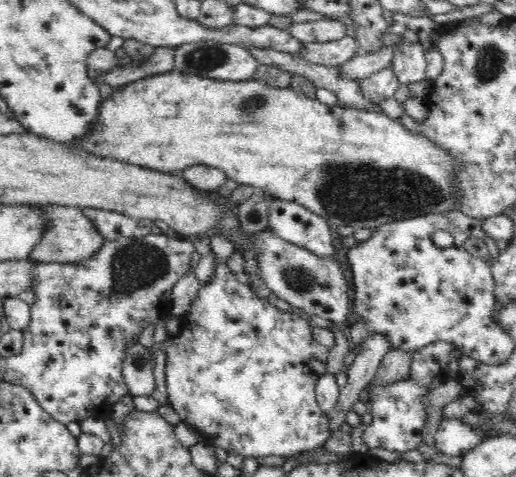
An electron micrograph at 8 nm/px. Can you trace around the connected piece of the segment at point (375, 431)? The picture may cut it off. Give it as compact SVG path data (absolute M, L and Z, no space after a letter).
M406 378L390 387L379 387L368 390L364 398L367 401L373 419L362 431L361 441L369 449L383 448L390 452L406 453L417 449L421 444L421 430L427 420L425 414L425 395L428 389L422 389L416 383Z

